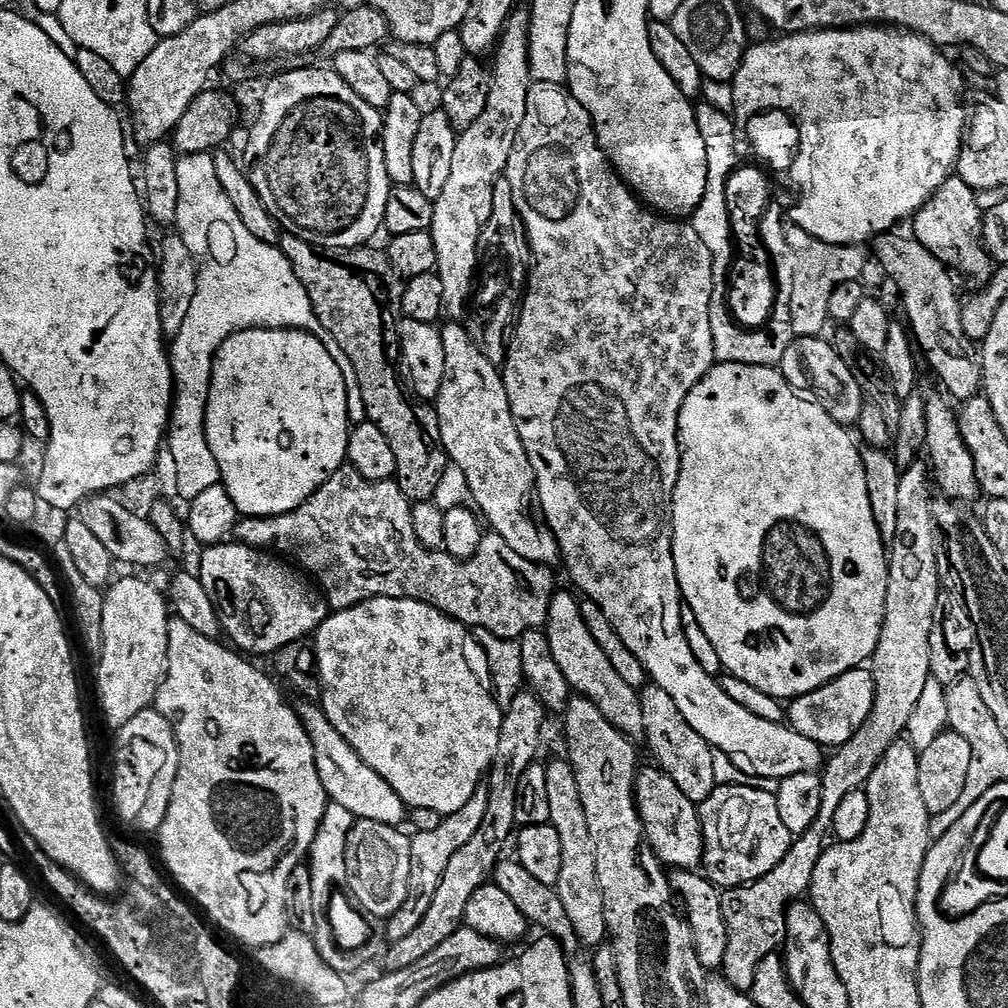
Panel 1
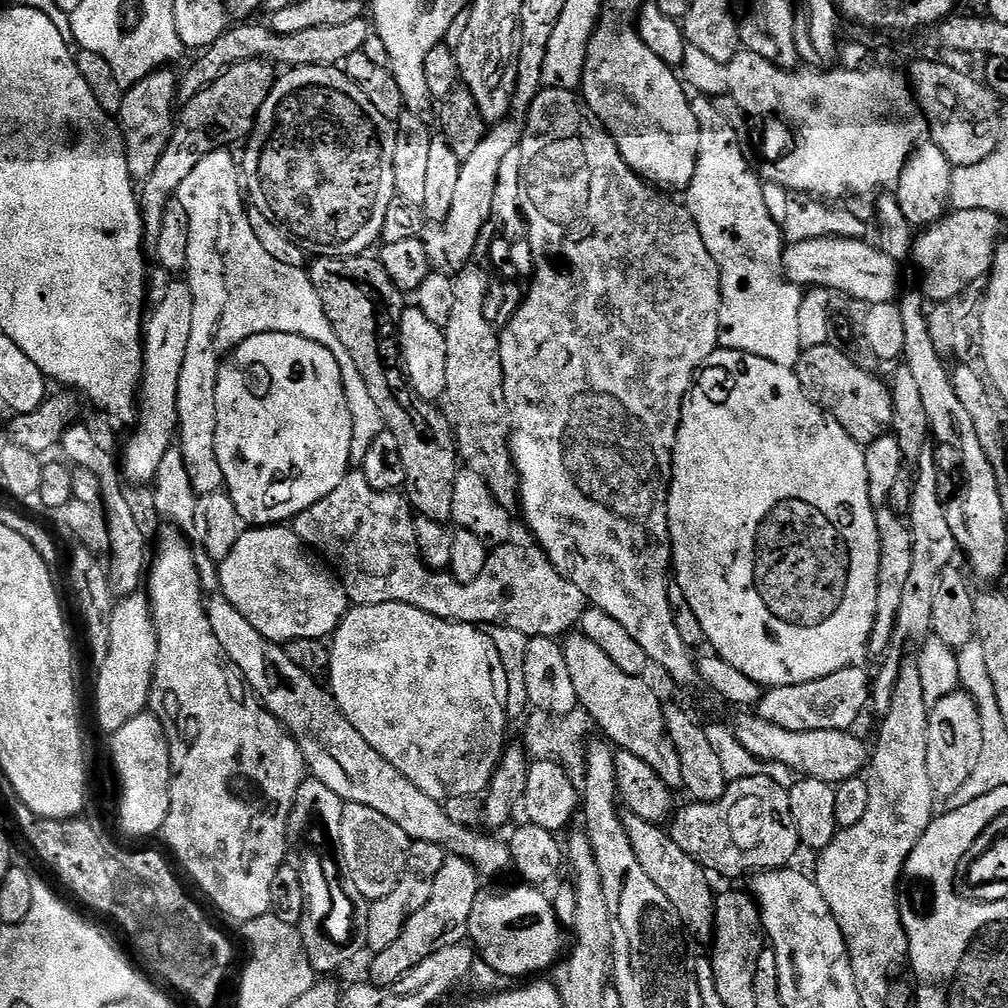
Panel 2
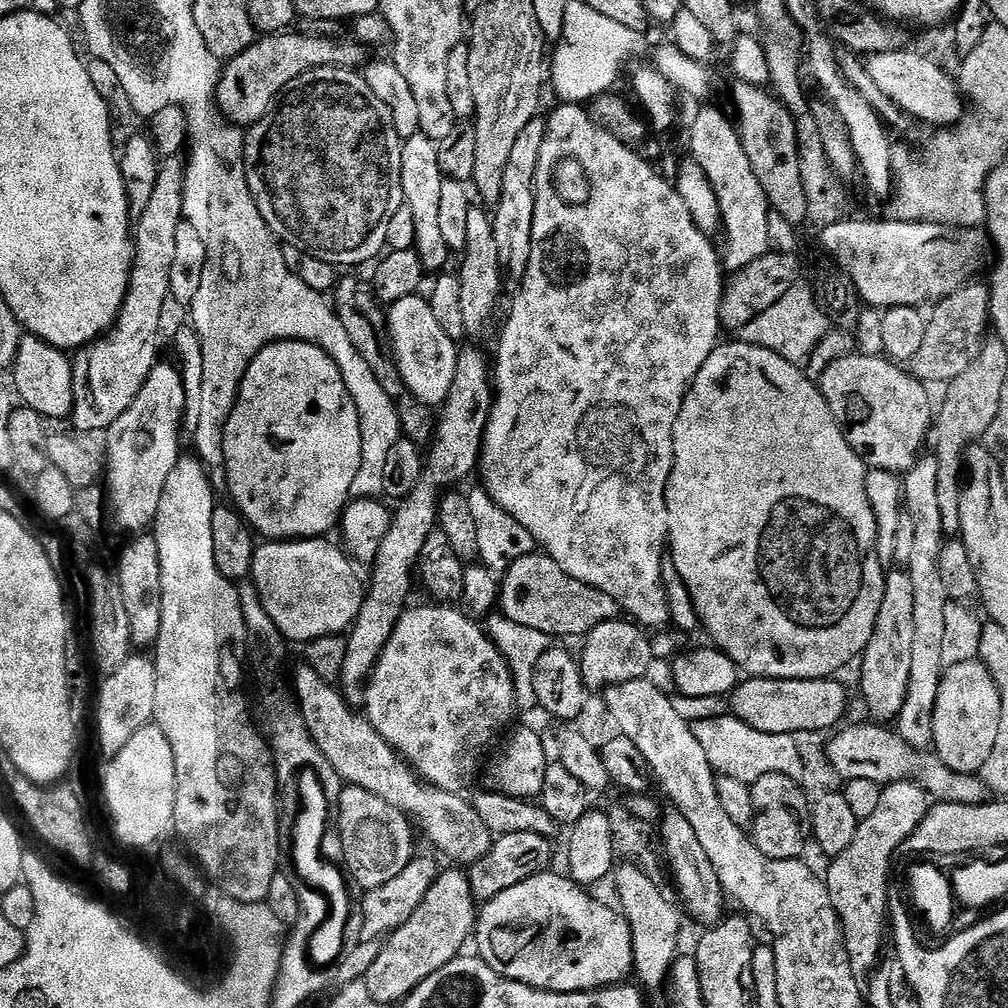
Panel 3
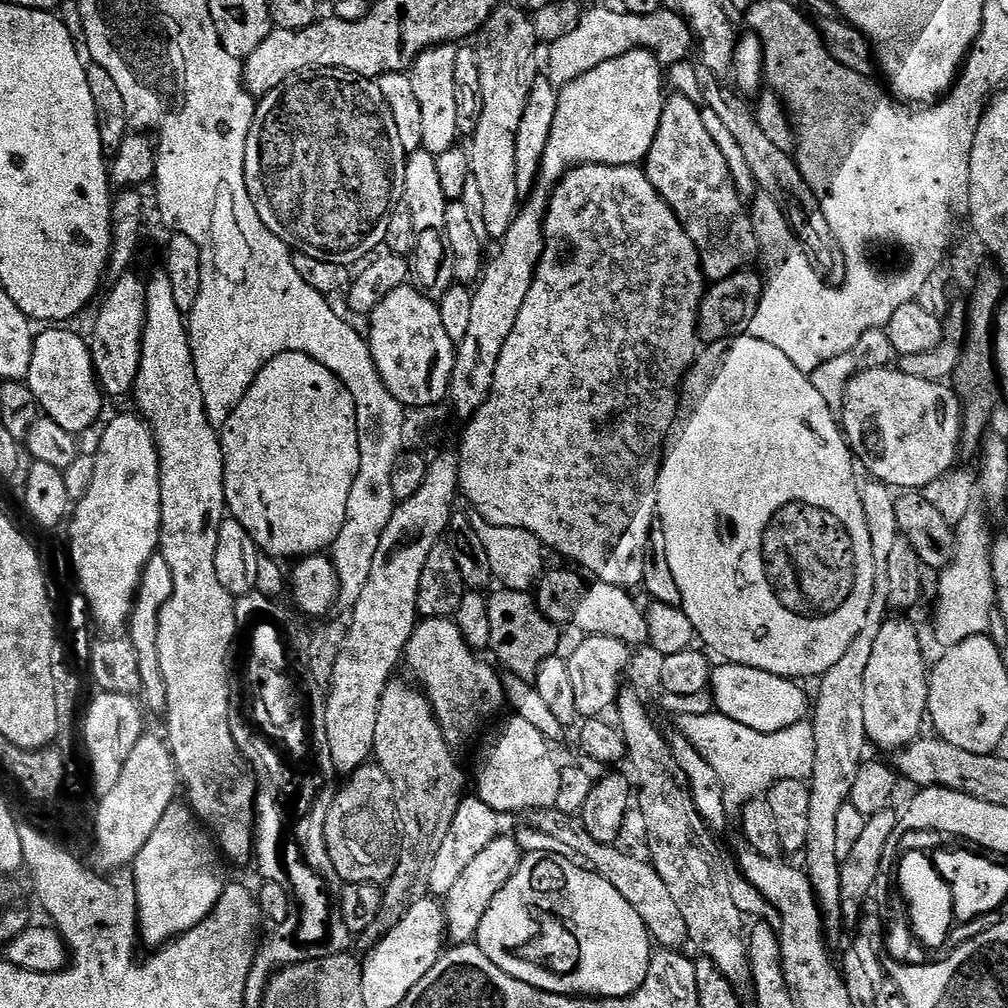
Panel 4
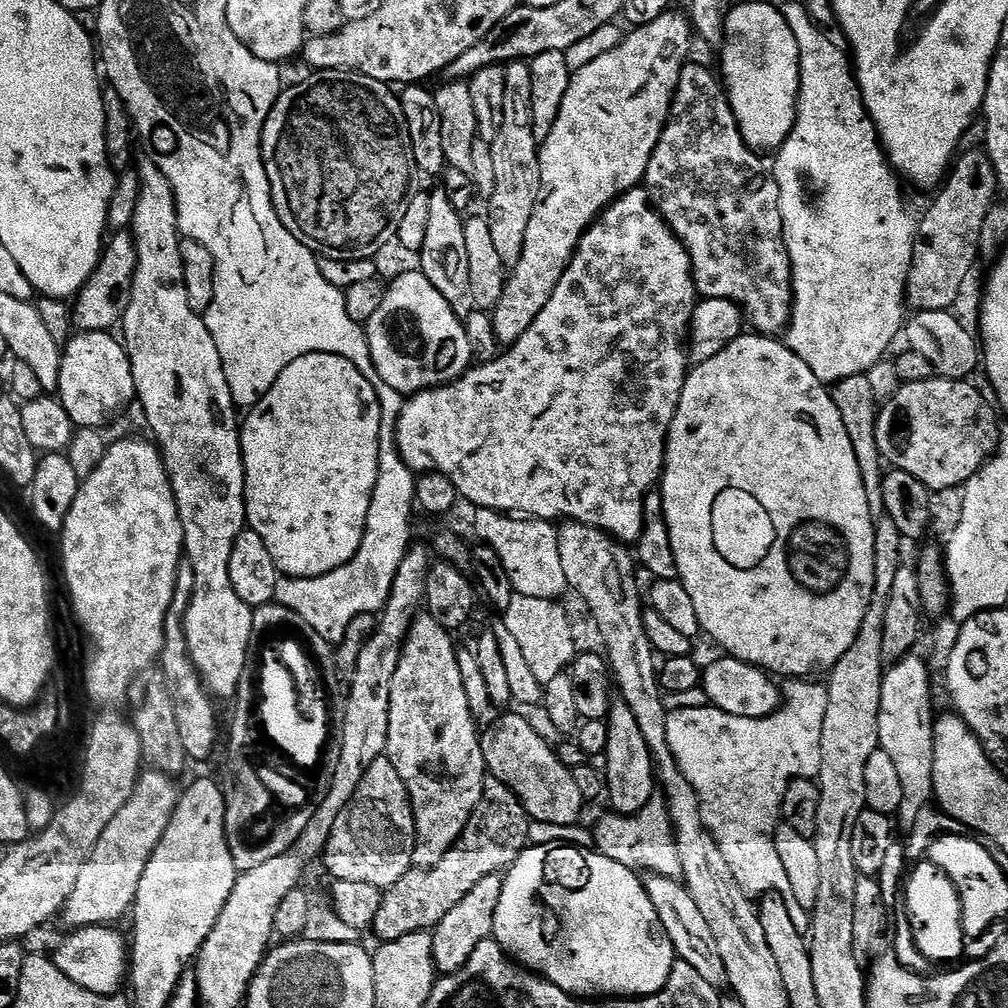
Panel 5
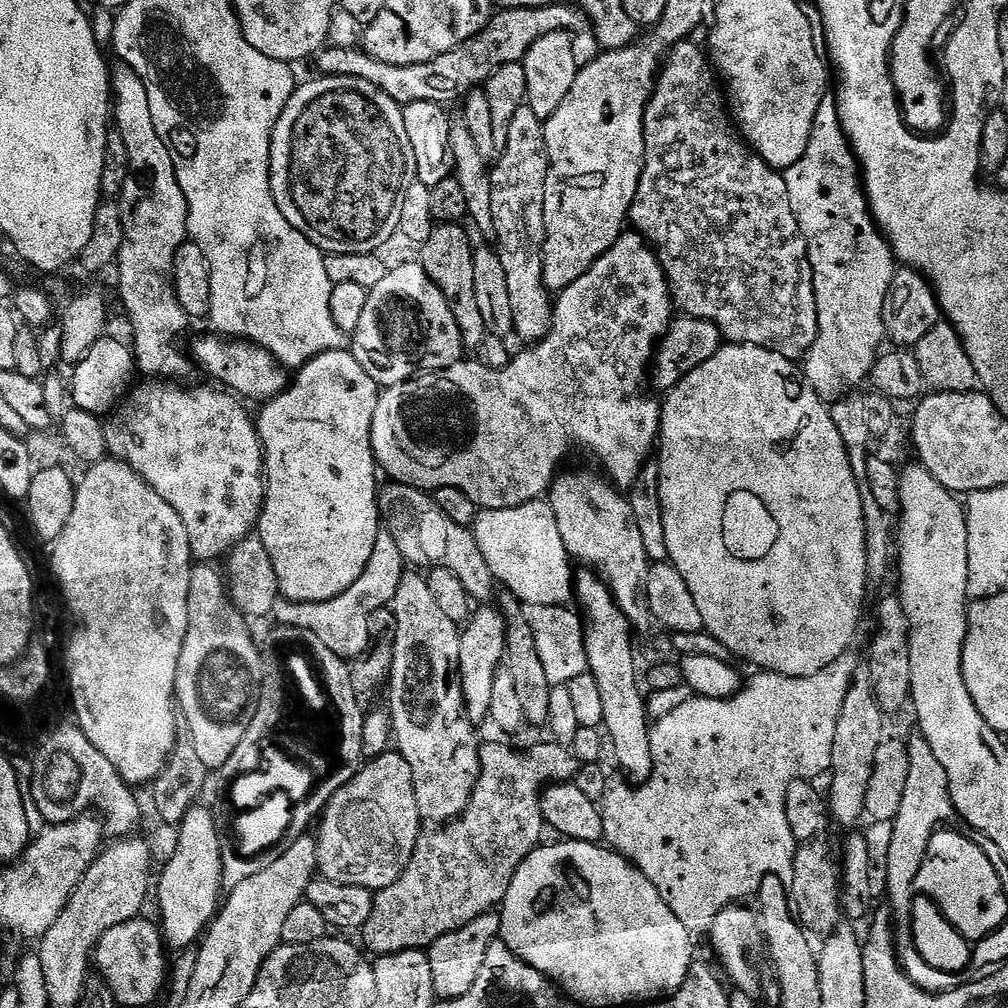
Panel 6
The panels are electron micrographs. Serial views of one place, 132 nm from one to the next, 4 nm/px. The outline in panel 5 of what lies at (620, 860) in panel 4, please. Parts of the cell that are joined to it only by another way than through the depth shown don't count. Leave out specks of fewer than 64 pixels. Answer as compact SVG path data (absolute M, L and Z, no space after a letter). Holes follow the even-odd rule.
M649 875L643 881L643 886L650 902L654 904L654 910L658 912L658 918L674 946L677 957L693 967L710 986L714 986L717 990L725 989L728 985L728 975L718 951L718 944L710 926L706 923L706 918L699 913L694 898L690 898L687 888L677 879L653 875Z

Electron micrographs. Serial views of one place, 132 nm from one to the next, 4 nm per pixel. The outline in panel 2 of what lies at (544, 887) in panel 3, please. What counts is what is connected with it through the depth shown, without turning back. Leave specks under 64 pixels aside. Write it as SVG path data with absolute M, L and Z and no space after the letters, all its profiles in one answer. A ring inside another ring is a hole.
M520 886L524 888L512 888L509 892L488 892L485 891L480 895L474 902L474 910L470 910L470 922L468 923L468 936L470 937L471 943L474 945L475 951L497 972L500 976L528 976L531 972L540 972L536 974L544 974L544 971L555 962L560 956L560 947L563 946L564 940L560 937L562 933L562 925L560 919L556 917L556 910L551 899L548 900L543 896L541 889L536 886Z

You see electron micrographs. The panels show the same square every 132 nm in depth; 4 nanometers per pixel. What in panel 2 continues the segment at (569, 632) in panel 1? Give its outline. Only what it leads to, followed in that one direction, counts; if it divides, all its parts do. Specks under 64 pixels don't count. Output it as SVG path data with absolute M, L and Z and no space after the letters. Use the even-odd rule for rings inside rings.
M582 634L569 635L563 645L579 707L592 715L595 727L604 731L601 733L617 749L638 754L638 758L654 769L658 778L662 778L669 788L679 789L684 782L682 762L674 742L668 737L665 705L660 704L659 694L647 684L647 679L618 670L618 666L614 666L614 662L602 654L600 647Z

